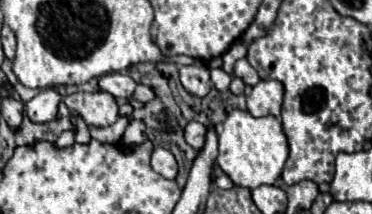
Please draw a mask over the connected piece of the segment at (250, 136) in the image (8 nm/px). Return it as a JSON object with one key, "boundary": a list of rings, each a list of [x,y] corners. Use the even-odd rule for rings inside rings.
{"boundary":[[[234,109],[224,119],[222,131],[218,131],[218,139],[220,155],[216,163],[238,187],[256,189],[260,185],[272,185],[280,177],[288,159],[288,141],[282,133],[282,123],[274,115],[252,117],[248,111]]]}

